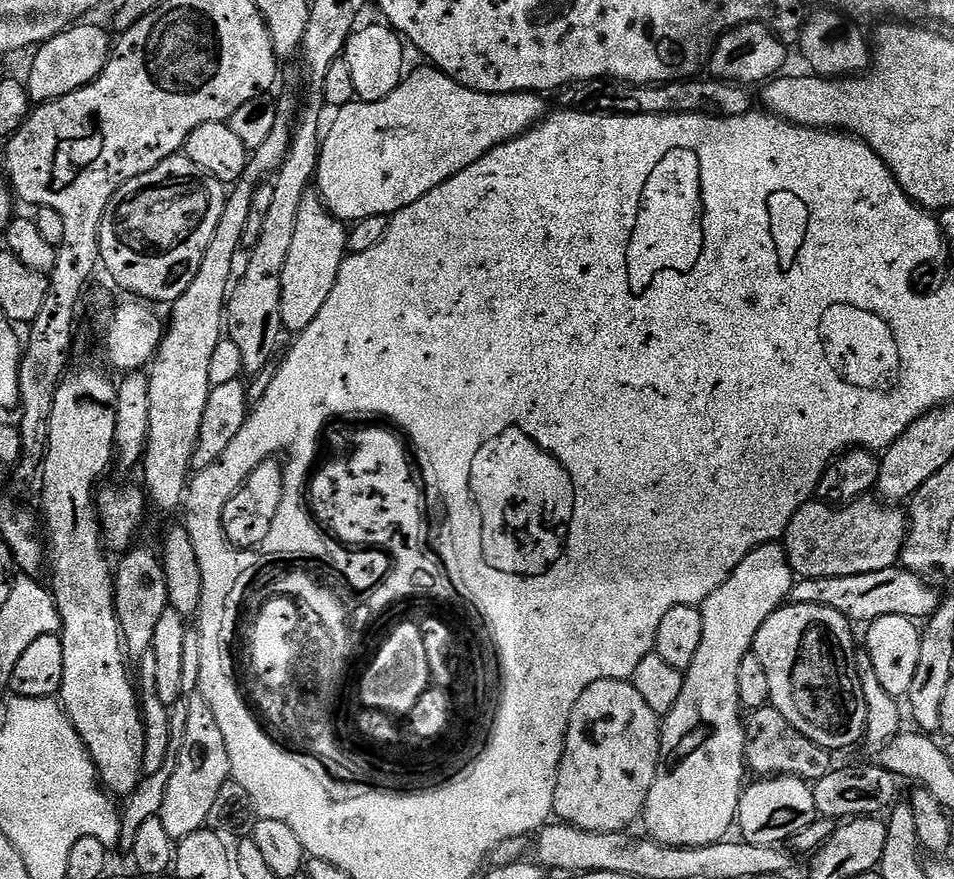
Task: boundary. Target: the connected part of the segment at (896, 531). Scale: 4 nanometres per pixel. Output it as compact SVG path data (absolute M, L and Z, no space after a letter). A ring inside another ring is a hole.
M872 499L855 500L843 507L823 502L802 505L782 541L793 573L805 580L817 580L897 567L904 540L908 537L908 521L899 507L885 506L879 499Z

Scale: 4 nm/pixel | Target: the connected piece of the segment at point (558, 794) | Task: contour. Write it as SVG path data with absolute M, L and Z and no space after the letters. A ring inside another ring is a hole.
M599 680L578 698L570 714L564 753L554 786L553 813L563 823L587 832L623 832L641 819L644 803L660 765L661 717L646 706L642 694L627 680Z

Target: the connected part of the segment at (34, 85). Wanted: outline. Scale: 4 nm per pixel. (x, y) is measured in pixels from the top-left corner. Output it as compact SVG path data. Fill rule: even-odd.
M77 22L35 49L36 57L28 68L26 79L29 101L37 105L48 104L66 94L74 94L74 90L82 90L99 78L108 64L114 44L111 39L108 41L107 31L104 33L98 25L88 23Z

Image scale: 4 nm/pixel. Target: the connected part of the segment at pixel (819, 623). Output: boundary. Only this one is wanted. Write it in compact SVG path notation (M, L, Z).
M789 603L778 609L758 630L754 651L762 661L766 670L766 679L770 681L770 704L778 709L794 726L794 730L802 730L810 742L818 742L818 746L829 750L848 748L865 739L866 698L862 698L862 686L858 682L856 669L856 650L858 641L852 637L853 625L848 617L838 610L830 610L826 606L806 606Z

